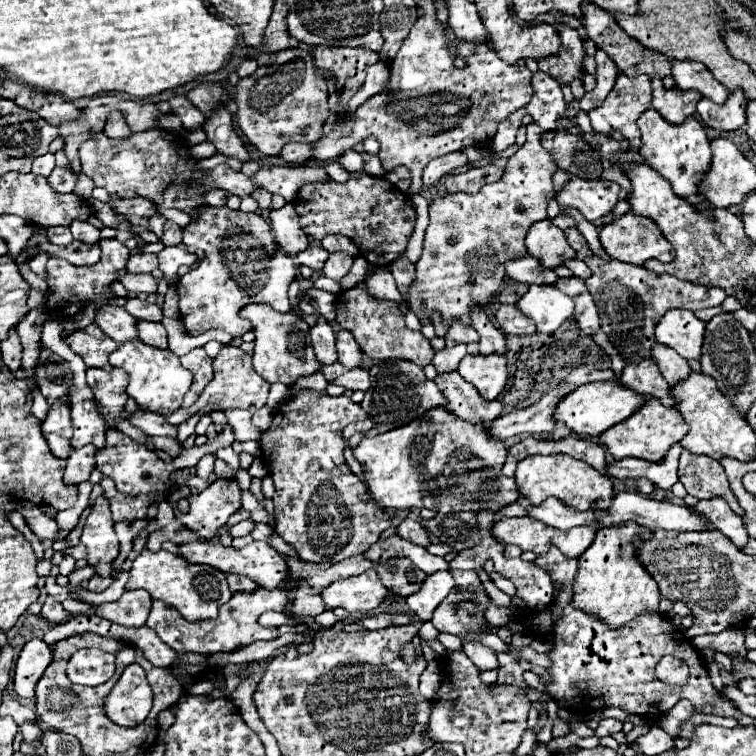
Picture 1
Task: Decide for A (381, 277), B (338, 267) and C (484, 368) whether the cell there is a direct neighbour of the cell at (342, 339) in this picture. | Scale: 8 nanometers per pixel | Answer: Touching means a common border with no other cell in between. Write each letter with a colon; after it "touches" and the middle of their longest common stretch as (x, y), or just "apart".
A: apart
B: apart
C: apart

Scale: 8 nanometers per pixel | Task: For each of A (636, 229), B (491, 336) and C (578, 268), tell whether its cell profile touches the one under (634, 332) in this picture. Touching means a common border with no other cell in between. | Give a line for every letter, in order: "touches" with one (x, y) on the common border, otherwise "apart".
A: touches (626, 262)
B: apart
C: touches (589, 269)

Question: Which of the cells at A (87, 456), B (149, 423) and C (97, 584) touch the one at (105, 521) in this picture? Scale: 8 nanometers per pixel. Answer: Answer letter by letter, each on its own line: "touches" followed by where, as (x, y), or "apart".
A: apart
B: apart
C: touches (104, 576)

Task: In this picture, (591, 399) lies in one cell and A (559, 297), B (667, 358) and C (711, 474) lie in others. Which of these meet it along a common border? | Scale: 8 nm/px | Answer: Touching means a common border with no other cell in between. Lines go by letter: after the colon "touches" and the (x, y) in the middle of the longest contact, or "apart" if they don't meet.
A: apart
B: apart
C: apart

